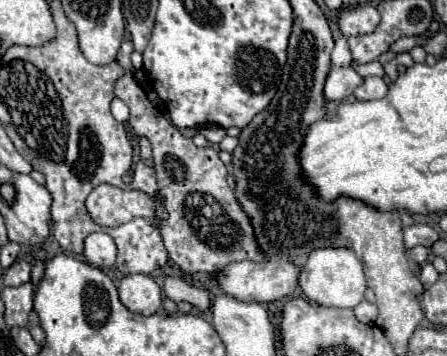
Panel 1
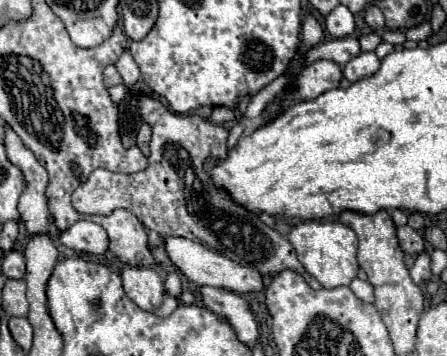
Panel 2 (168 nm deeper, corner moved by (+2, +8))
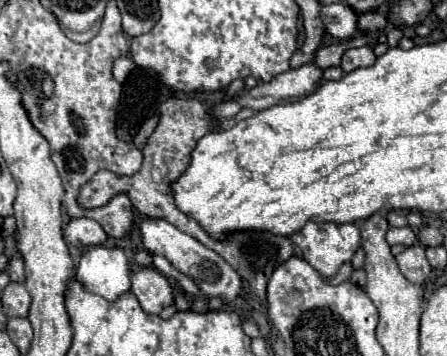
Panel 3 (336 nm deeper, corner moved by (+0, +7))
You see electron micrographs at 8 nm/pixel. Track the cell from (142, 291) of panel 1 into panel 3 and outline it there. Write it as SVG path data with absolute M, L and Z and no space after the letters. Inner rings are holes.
M152 267L132 273L130 291L138 297L142 309L146 313L158 315L164 307L174 303L174 295L172 295L172 287L170 287L168 279Z

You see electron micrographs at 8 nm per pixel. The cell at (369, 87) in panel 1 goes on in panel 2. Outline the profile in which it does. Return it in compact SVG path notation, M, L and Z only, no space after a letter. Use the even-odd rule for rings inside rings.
M362 52L360 56L352 58L346 66L344 66L344 76L348 82L358 82L362 78L370 78L378 72L380 68L380 60L376 58L374 52Z

